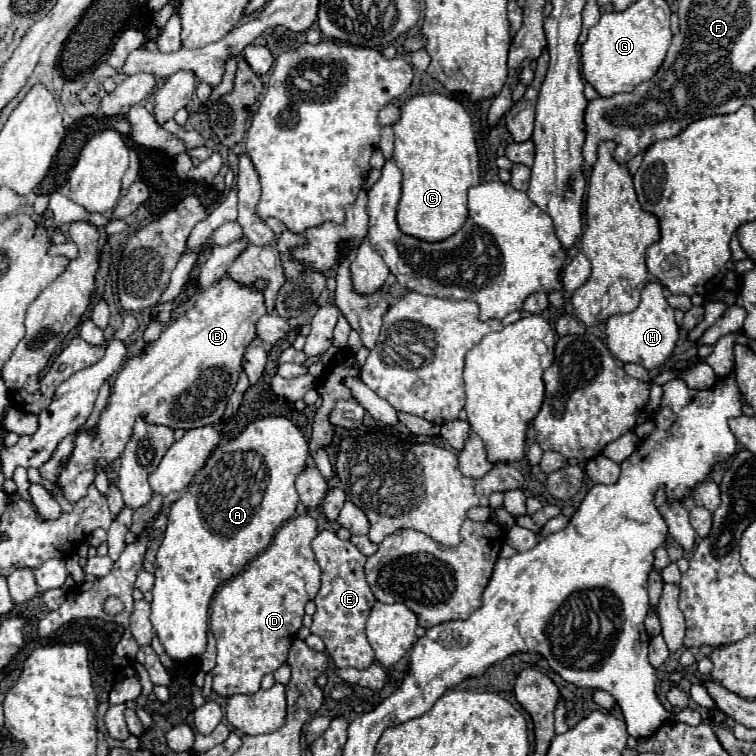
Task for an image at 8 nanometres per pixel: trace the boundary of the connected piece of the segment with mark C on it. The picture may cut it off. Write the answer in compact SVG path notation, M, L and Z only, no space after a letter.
M439 93L415 95L401 111L401 119L393 125L393 159L403 173L397 223L405 235L437 243L463 227L467 221L467 189L481 183L473 121L461 103Z

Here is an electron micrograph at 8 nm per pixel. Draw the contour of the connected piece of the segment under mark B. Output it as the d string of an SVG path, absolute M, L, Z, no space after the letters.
M221 279L213 283L209 289L203 289L197 297L197 305L189 309L185 315L181 315L175 323L171 323L161 337L147 347L147 353L141 353L137 357L131 357L125 361L123 369L119 371L115 379L113 393L109 397L107 409L101 413L95 437L91 437L85 429L79 429L75 439L75 449L69 457L67 467L59 475L59 489L63 495L75 503L81 497L85 497L89 483L95 477L95 467L107 467L111 461L115 461L129 441L133 433L133 423L139 415L143 415L149 423L161 423L171 429L193 429L203 425L215 425L219 423L225 405L229 401L229 395L235 389L235 383L241 373L241 359L245 353L245 347L255 339L255 323L261 315L265 315L263 295L251 287L241 287L233 279Z

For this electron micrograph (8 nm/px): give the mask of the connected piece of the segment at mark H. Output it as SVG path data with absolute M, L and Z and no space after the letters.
M659 283L645 285L641 293L641 303L635 311L613 315L607 319L607 347L621 363L637 363L645 369L657 369L661 367L667 357L673 353L675 343L679 339L679 327L673 319L673 309L669 307L663 287Z

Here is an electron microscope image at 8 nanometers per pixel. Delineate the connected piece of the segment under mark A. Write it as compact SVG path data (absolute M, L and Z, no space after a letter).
M263 417L263 419L257 419L253 423L247 425L247 429L237 437L237 439L231 439L227 445L223 447L217 447L209 459L205 461L203 469L193 477L191 485L181 493L181 497L171 505L167 517L169 517L169 525L167 525L167 531L165 531L165 537L161 541L161 547L157 549L157 557L155 557L154 576L155 582L153 585L153 601L151 601L151 623L153 623L153 629L161 641L161 645L165 647L165 653L173 659L173 661L185 661L185 659L191 659L191 657L199 657L203 655L205 647L207 647L207 621L209 621L209 603L211 603L211 597L215 593L215 589L225 583L227 579L231 579L233 575L237 575L251 559L255 559L269 543L271 539L275 537L275 531L295 515L295 507L299 503L299 495L295 491L295 479L297 475L305 469L307 465L307 457L309 457L309 447L307 447L307 441L303 437L303 433L285 417Z

